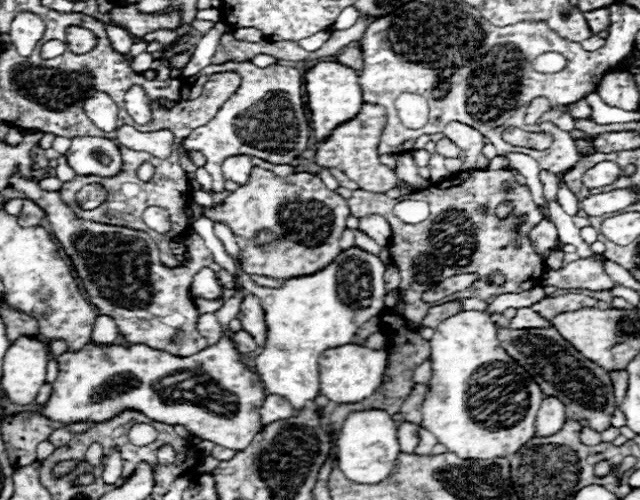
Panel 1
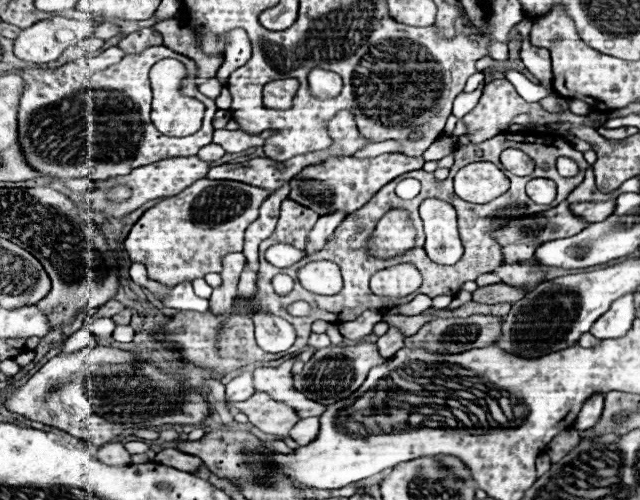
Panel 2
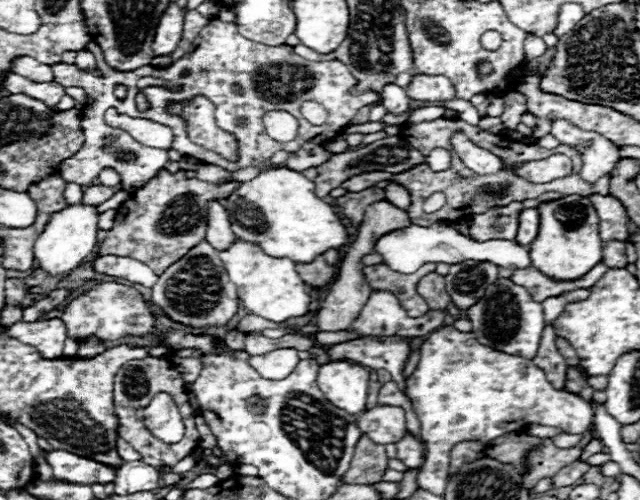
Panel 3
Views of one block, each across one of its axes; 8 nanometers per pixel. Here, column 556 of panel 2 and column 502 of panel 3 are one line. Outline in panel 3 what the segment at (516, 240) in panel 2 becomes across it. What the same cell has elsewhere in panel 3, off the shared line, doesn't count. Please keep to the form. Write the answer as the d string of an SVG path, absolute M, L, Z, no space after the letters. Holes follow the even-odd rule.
M510 202L508 206L496 206L486 210L484 214L472 214L468 220L470 236L478 242L488 238L508 238L514 240L518 232L518 214L522 210L522 202Z

